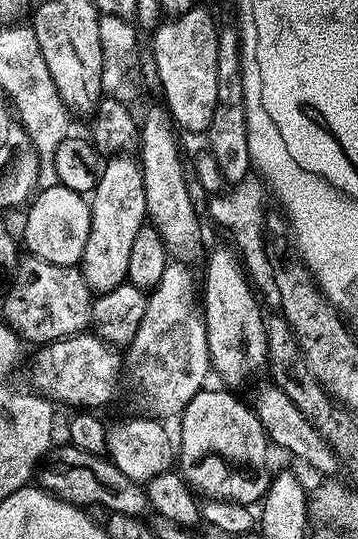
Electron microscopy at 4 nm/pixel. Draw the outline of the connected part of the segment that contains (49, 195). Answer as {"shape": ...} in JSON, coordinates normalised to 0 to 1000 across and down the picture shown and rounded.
{"shape":[[[162,341],[117,351],[103,362],[109,364],[103,367],[101,364],[95,365],[95,371],[84,377],[84,382],[89,382],[75,393],[70,445],[64,438],[67,455],[73,449],[81,460],[75,464],[89,473],[115,477],[148,492],[165,492],[170,495],[207,495],[218,492],[251,432],[251,377],[246,369],[229,358],[209,356],[196,349]]]}

